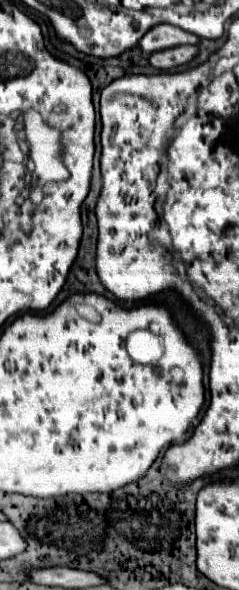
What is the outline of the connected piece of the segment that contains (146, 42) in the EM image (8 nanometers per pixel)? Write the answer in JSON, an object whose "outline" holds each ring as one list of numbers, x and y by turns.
{"outline":[[158,24,146,32,146,36,140,38,138,46,144,54,162,50,162,48,174,48,180,44,198,44,198,36,192,32,186,32,182,28,170,26,170,24]]}

